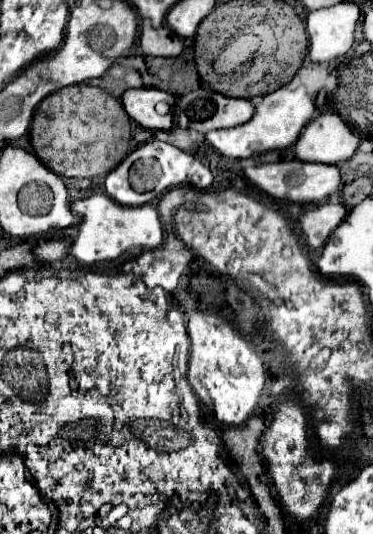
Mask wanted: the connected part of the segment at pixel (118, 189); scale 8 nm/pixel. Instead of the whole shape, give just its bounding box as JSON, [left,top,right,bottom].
[106,152,158,206]

